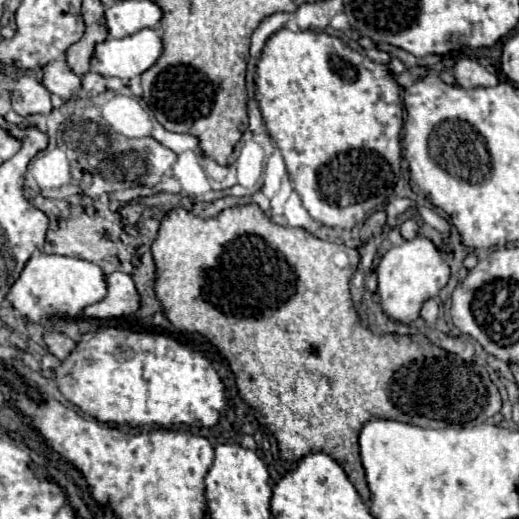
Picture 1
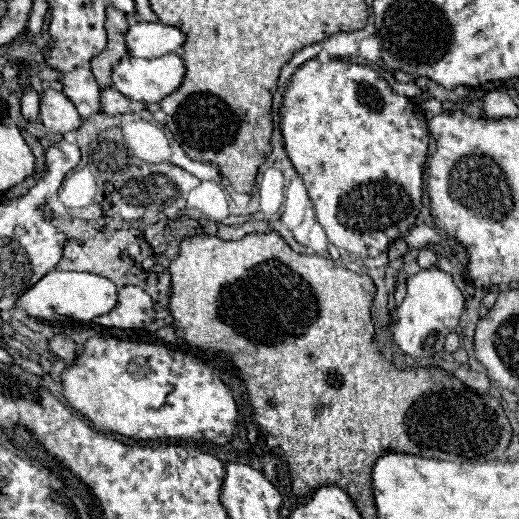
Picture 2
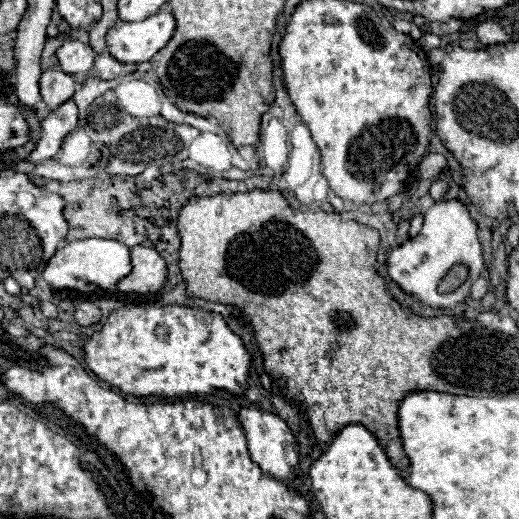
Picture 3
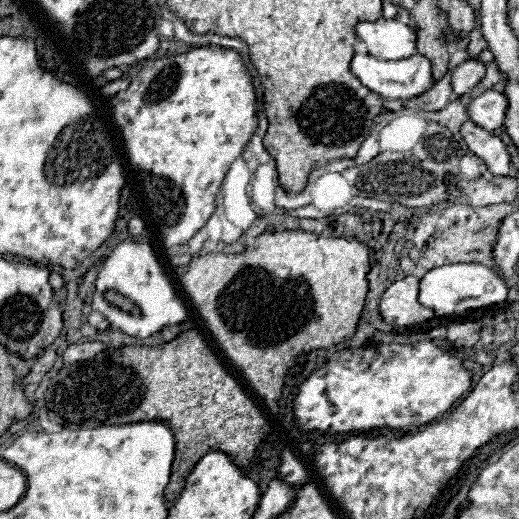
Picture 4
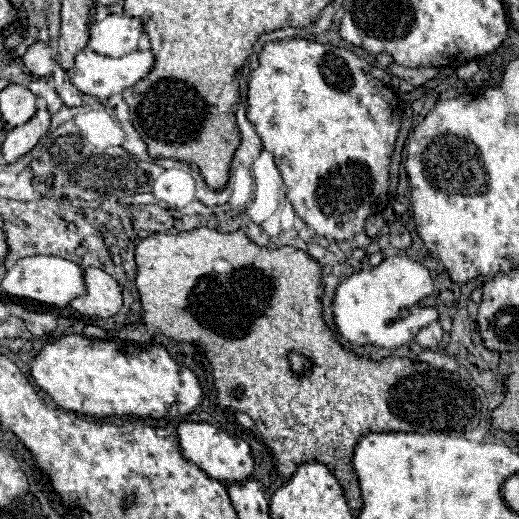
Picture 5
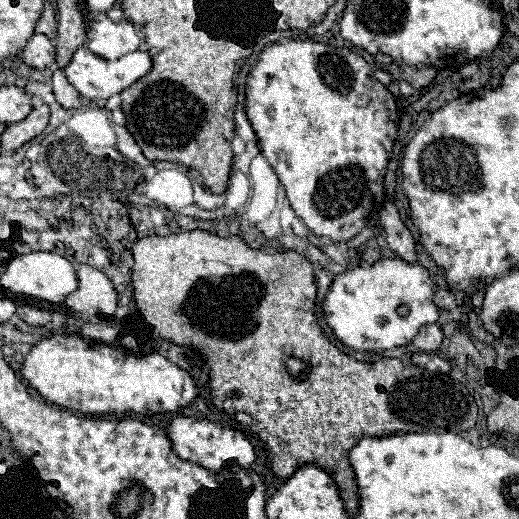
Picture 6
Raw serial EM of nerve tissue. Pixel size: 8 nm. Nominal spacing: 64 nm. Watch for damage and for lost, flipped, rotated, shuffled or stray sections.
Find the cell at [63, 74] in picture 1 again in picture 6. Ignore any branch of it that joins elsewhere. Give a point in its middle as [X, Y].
[39, 53]

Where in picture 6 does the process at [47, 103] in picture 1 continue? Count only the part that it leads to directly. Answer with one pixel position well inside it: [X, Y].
[11, 104]

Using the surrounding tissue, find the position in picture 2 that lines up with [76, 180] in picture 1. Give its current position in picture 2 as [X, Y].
[107, 203]

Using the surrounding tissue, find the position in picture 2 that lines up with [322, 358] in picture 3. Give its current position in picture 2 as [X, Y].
[304, 417]

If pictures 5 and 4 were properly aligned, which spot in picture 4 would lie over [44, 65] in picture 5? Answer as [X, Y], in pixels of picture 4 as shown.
[465, 70]

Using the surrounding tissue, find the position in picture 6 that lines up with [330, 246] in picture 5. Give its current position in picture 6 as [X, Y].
[330, 246]

